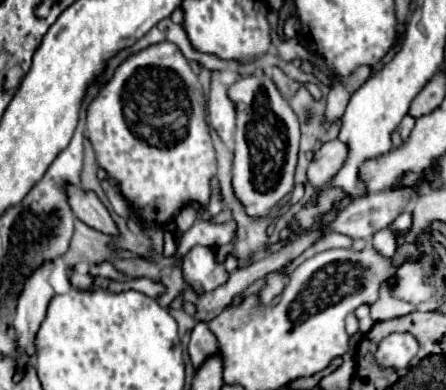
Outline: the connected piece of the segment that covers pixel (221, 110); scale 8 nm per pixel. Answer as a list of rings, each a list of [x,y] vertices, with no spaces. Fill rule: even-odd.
[[[212,70],[212,82],[210,82],[210,96],[208,96],[208,122],[218,132],[218,136],[232,146],[234,138],[234,102],[228,98],[226,88],[220,82],[220,72]]]

